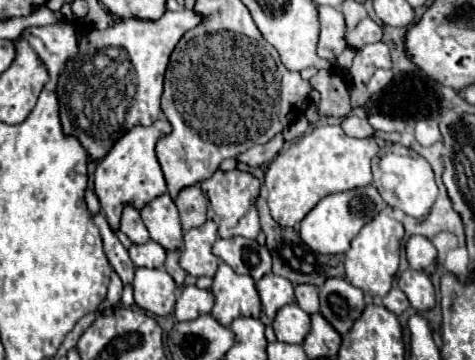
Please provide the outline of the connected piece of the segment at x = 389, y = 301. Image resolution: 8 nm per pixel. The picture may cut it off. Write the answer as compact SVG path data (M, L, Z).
M395 285L395 287L383 297L383 305L385 305L391 313L399 315L399 313L403 313L403 311L409 307L409 299L407 299L407 295Z

